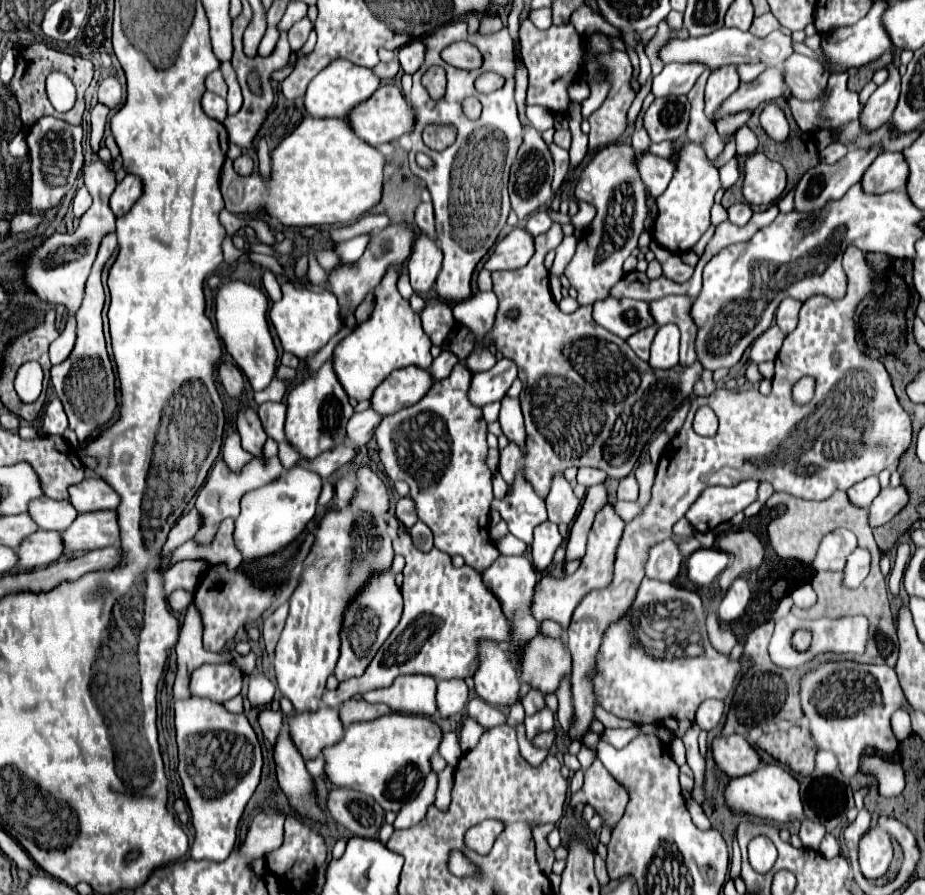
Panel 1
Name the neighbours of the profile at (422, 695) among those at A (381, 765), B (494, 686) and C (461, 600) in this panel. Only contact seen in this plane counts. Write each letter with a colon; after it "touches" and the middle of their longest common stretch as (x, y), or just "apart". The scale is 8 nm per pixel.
A: touches (413, 714)
B: apart
C: touches (399, 677)

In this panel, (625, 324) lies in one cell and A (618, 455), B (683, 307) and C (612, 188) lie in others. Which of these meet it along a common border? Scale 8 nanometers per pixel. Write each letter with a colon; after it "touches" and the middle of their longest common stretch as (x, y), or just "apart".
A: touches (605, 327)
B: touches (651, 314)
C: touches (600, 299)

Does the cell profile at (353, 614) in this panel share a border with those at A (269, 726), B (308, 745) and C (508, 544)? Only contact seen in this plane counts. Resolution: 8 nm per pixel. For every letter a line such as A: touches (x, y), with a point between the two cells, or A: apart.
A: apart
B: apart
C: apart

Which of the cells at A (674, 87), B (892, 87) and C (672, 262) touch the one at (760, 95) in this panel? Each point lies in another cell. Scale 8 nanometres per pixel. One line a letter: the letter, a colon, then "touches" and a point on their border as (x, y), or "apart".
A: apart
B: apart
C: apart

